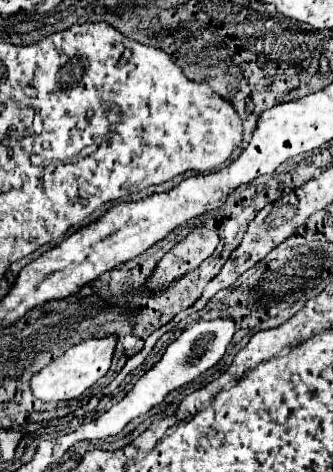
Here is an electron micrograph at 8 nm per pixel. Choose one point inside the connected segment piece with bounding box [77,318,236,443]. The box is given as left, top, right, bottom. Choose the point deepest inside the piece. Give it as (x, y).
(200, 347)

